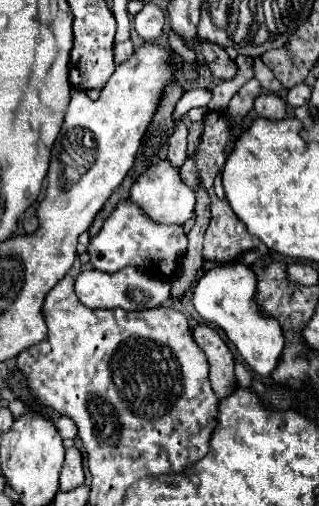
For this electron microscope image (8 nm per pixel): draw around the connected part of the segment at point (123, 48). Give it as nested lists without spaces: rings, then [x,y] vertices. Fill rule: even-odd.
[[[126,40],[126,42],[122,42],[122,44],[116,44],[116,46],[114,46],[114,62],[116,62],[116,64],[122,64],[124,60],[128,60],[128,58],[132,56],[132,52],[134,52],[132,40]]]

